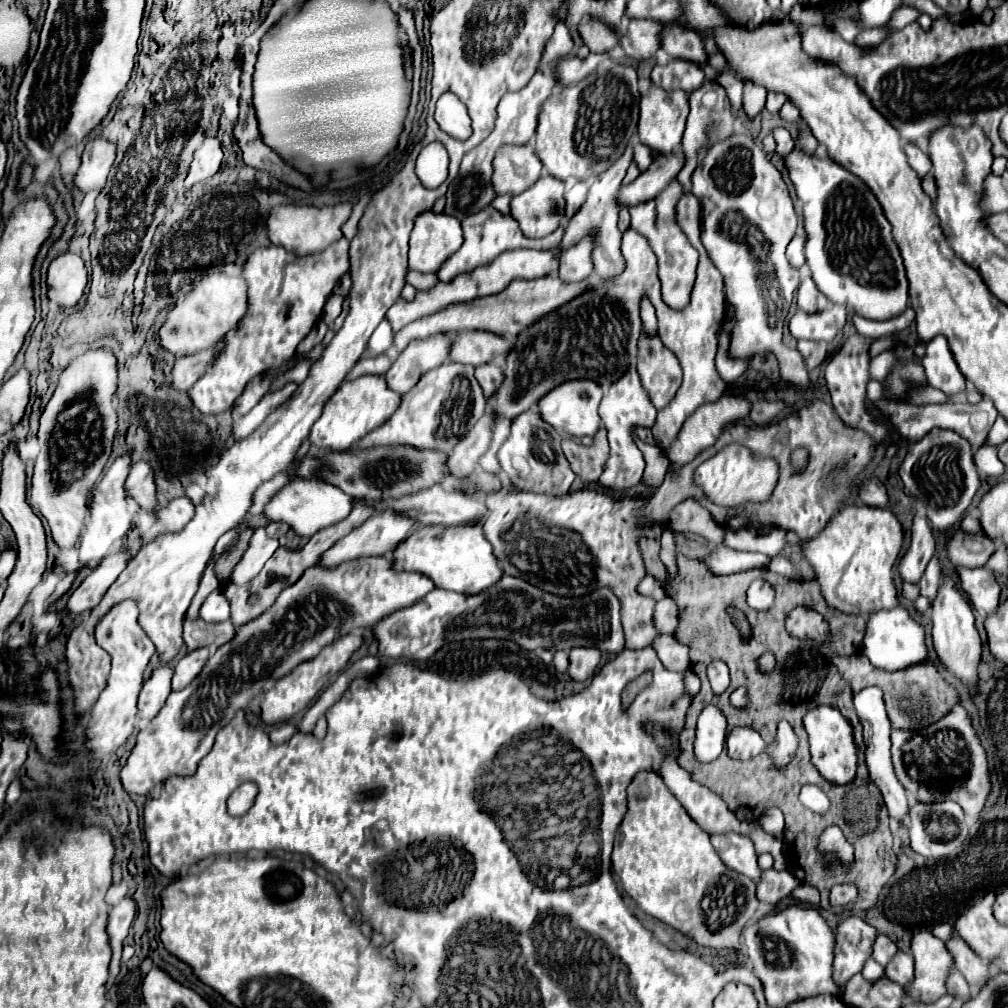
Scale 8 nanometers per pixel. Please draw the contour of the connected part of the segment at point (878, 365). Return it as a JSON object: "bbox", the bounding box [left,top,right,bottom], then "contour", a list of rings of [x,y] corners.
{"bbox":[872,352,900,382],"contour":[[[882,352],[882,354],[874,356],[872,358],[872,378],[882,382],[884,378],[890,376],[892,366],[896,366],[898,362],[900,362],[900,358],[896,354],[892,354],[892,352]]]}

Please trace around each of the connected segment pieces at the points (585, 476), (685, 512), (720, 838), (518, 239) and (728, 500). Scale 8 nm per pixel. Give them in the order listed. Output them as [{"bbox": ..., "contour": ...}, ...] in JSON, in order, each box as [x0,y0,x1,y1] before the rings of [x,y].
[{"bbox":[564,430,609,482],"contour":[[[606,430],[596,434],[592,446],[584,446],[580,440],[564,440],[564,454],[576,476],[580,476],[584,482],[594,482],[600,478],[609,452]]]},{"bbox":[670,500,724,544],"contour":[[[696,500],[682,502],[682,506],[678,506],[672,512],[670,526],[674,532],[680,532],[680,534],[686,534],[686,532],[700,534],[710,544],[720,544],[722,536],[724,536],[724,528],[720,524],[716,524],[714,518],[710,516],[710,512],[704,510]]]},{"bbox":[710,832,762,882],"contour":[[[728,832],[728,834],[712,834],[710,840],[728,868],[752,878],[754,882],[760,880],[762,870],[758,866],[758,852],[754,850],[754,844],[748,836]]]},{"bbox":[438,206,564,282],"contour":[[[486,206],[484,210],[478,210],[476,214],[468,214],[462,220],[462,228],[464,228],[464,244],[458,252],[454,252],[450,258],[444,260],[444,264],[440,266],[438,280],[442,282],[450,282],[452,278],[456,278],[462,272],[472,272],[478,266],[490,264],[496,256],[500,256],[504,250],[514,250],[514,248],[534,248],[534,250],[550,250],[556,248],[560,244],[560,234],[564,232],[564,226],[560,226],[556,232],[552,232],[548,238],[542,240],[532,240],[532,238],[524,238],[524,234],[518,228],[518,222],[510,216],[510,214],[500,214],[498,210],[494,210],[492,206]]]},{"bbox":[694,446,778,506],"contour":[[[726,446],[702,462],[694,472],[694,482],[706,492],[706,496],[718,506],[742,506],[744,502],[764,502],[772,494],[778,480],[778,466],[772,460],[756,460],[744,446]]]}]

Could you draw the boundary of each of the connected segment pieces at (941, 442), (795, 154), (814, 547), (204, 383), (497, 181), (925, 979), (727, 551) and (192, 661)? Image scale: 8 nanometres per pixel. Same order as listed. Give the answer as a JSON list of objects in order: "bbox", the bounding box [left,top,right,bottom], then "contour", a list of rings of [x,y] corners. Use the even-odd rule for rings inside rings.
[{"bbox":[900,428,980,538],"contour":[[[944,428],[930,430],[922,440],[908,448],[900,478],[904,482],[906,494],[914,496],[926,508],[928,520],[940,534],[946,534],[946,538],[950,538],[950,530],[960,524],[960,518],[980,488],[970,442],[958,432]]]},{"bbox":[786,150,908,320],"contour":[[[792,150],[786,156],[786,168],[794,182],[796,194],[802,200],[804,224],[808,232],[806,262],[812,270],[812,278],[820,292],[834,304],[852,308],[858,316],[872,320],[888,320],[906,310],[908,304],[908,280],[902,264],[900,250],[892,238],[892,226],[884,216],[884,210],[872,190],[854,174],[844,170],[828,156],[808,156],[802,150]]]},{"bbox":[806,506,904,616],"contour":[[[844,506],[828,526],[806,544],[806,558],[816,570],[816,582],[826,602],[846,614],[870,616],[900,604],[894,586],[894,566],[900,560],[904,530],[896,516],[886,508]]]},{"bbox":[188,238,348,416],"contour":[[[344,238],[308,256],[294,256],[274,244],[254,250],[242,266],[242,276],[248,284],[248,312],[238,322],[236,330],[222,336],[222,350],[188,390],[192,404],[202,414],[210,416],[226,412],[250,380],[286,364],[294,356],[296,346],[320,320],[334,284],[348,268],[348,242]]]},{"bbox":[492,146,540,194],"contour":[[[500,146],[494,156],[492,188],[496,194],[520,194],[540,178],[540,160],[534,146]]]},{"bbox":[906,932,954,1002],"contour":[[[918,932],[912,938],[916,978],[906,994],[916,1002],[936,1002],[946,994],[946,978],[954,968],[954,958],[946,942],[932,932]]]},{"bbox":[702,545,770,574],"contour":[[[718,545],[711,553],[702,558],[712,572],[716,574],[734,574],[744,572],[748,568],[766,568],[770,564],[770,558],[766,554],[756,552],[738,552],[732,548]]]},{"bbox":[172,648,208,690],"contour":[[[198,648],[194,652],[184,654],[174,668],[174,678],[172,678],[172,688],[174,690],[182,690],[188,682],[192,682],[192,678],[204,668],[204,662],[208,660],[208,648]]]}]

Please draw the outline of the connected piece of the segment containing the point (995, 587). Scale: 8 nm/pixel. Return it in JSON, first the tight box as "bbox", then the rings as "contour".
{"bbox":[960,568,1000,614],"contour":[[[960,568],[960,588],[980,614],[994,614],[1000,604],[1000,584],[988,568]]]}

